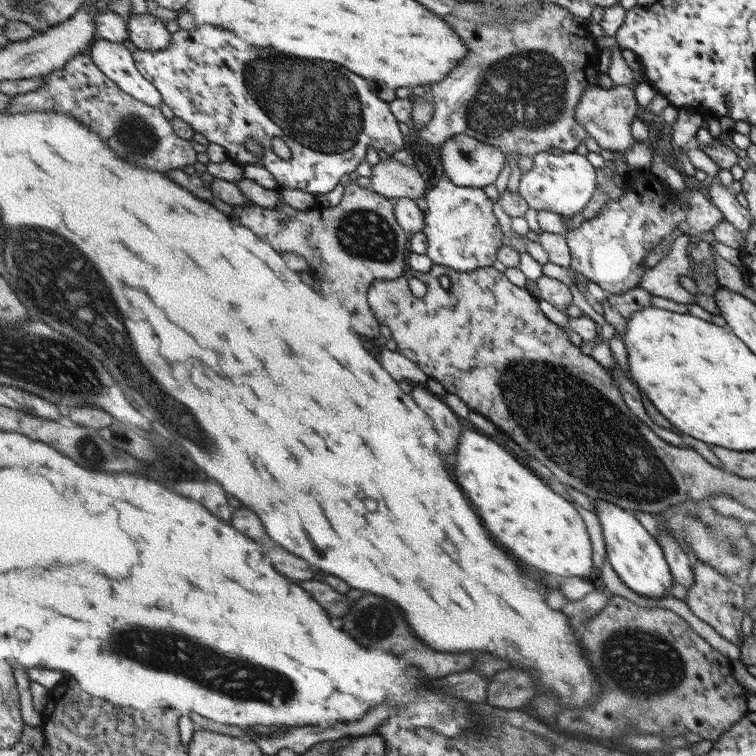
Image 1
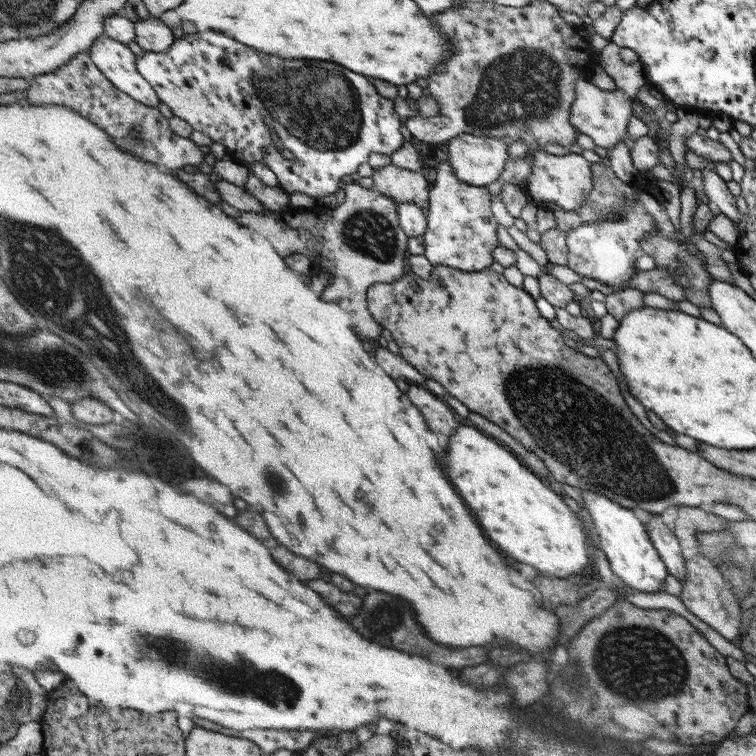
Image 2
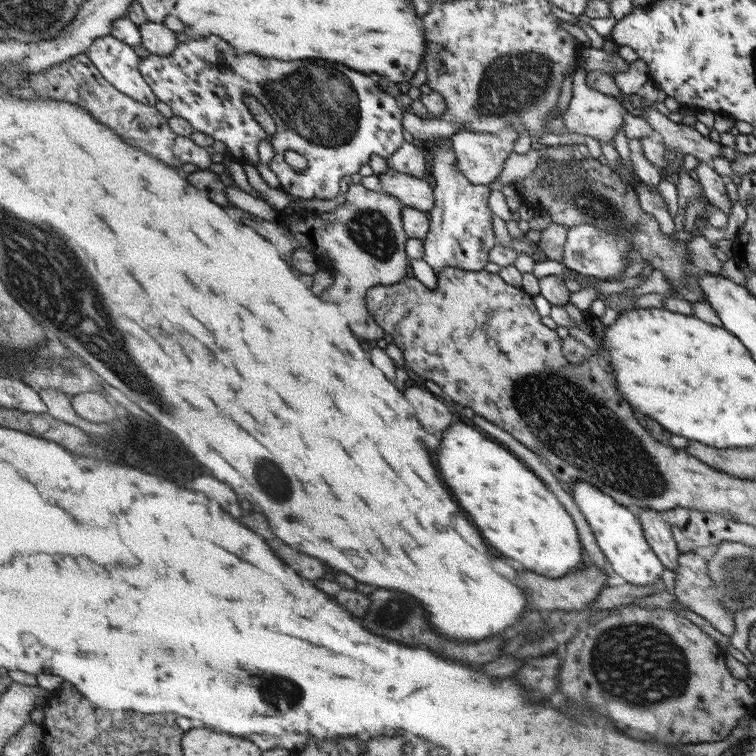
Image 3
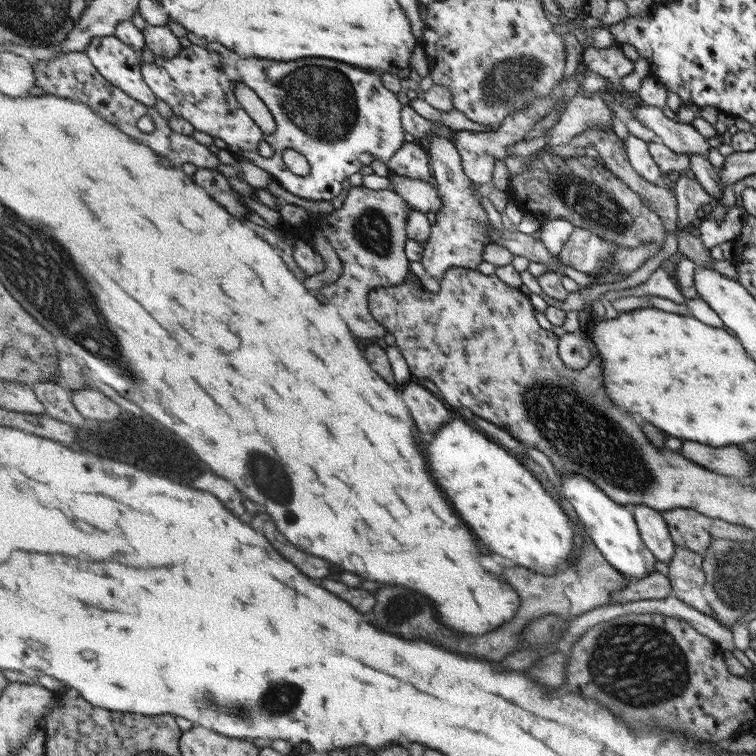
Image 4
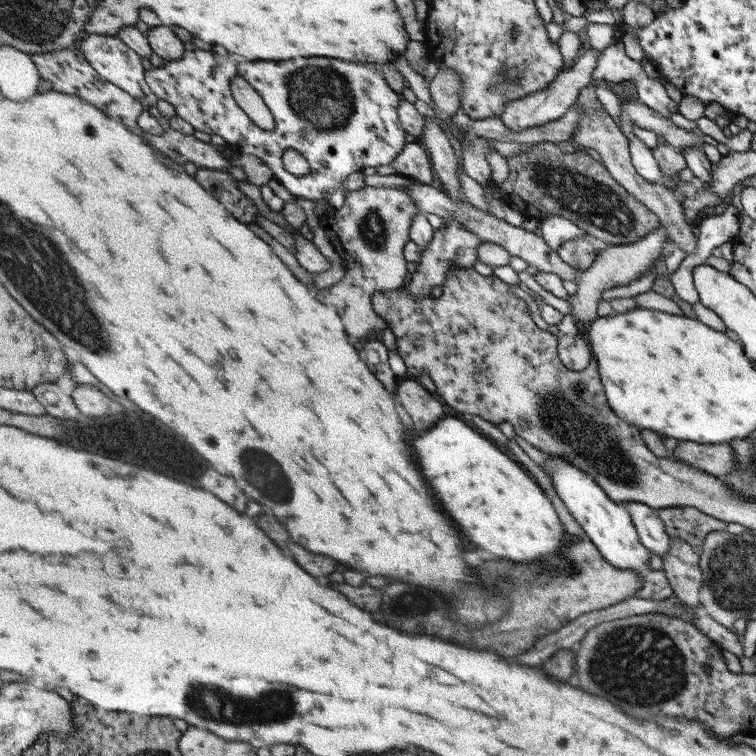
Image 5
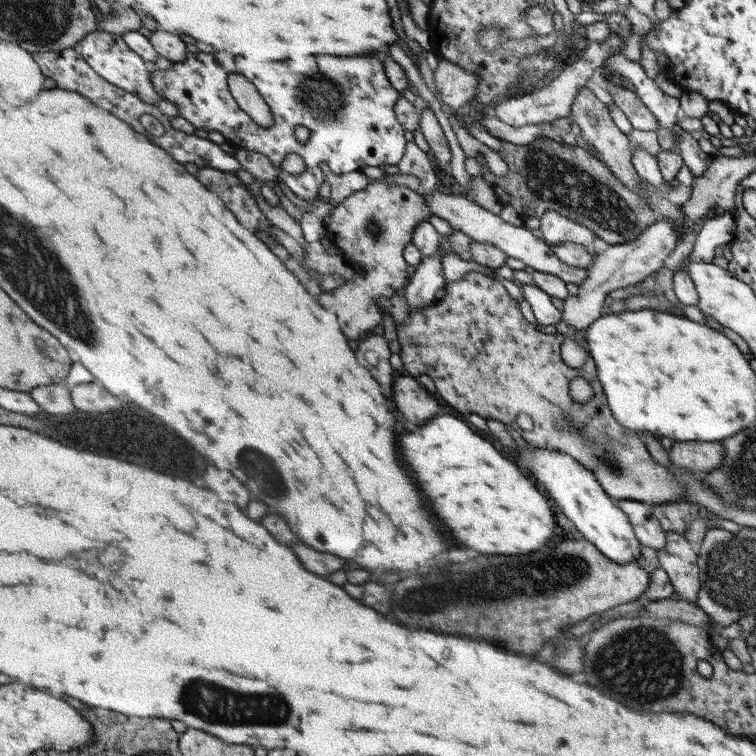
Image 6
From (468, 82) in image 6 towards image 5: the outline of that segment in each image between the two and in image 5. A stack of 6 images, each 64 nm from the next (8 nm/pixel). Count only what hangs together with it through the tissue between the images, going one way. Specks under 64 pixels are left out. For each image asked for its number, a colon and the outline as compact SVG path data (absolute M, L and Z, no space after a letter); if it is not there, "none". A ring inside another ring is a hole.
5: M437 72L435 80L429 84L431 88L431 96L433 96L433 106L443 114L443 116L453 116L459 108L461 108L461 90L463 90L463 82L461 78L453 72Z

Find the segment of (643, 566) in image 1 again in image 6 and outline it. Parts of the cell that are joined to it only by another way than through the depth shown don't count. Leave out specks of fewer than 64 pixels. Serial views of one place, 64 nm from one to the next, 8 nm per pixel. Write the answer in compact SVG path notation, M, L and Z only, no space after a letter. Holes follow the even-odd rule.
M531 448L531 450L521 450L521 464L525 464L525 468L529 468L533 476L537 476L537 482L545 488L545 492L549 492L549 498L557 502L561 512L581 532L583 540L589 540L607 560L621 566L639 564L643 560L639 552L641 542L635 538L627 514L617 506L615 500L611 500L611 496L603 492L593 472L589 472L583 464L573 460L573 456L567 456L563 452Z

